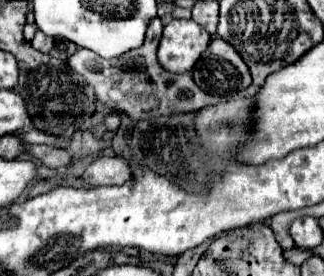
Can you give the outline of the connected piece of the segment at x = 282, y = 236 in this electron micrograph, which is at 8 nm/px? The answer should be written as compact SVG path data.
M293 211L293 213L277 213L277 215L271 219L271 229L273 229L273 233L275 233L275 239L277 239L277 243L279 243L283 249L293 249L293 247L295 247L291 235L289 235L289 225L291 225L297 217L301 217L299 211Z

